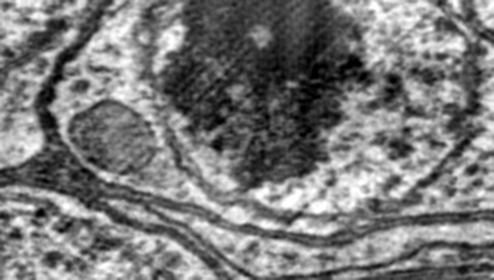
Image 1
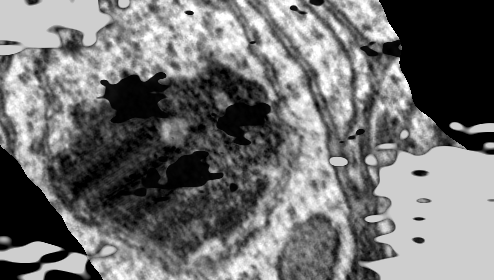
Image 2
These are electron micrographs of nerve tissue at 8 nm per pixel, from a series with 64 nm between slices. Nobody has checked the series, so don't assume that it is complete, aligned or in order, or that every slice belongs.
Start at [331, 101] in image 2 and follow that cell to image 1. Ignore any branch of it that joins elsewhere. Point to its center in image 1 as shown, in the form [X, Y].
[269, 259]

